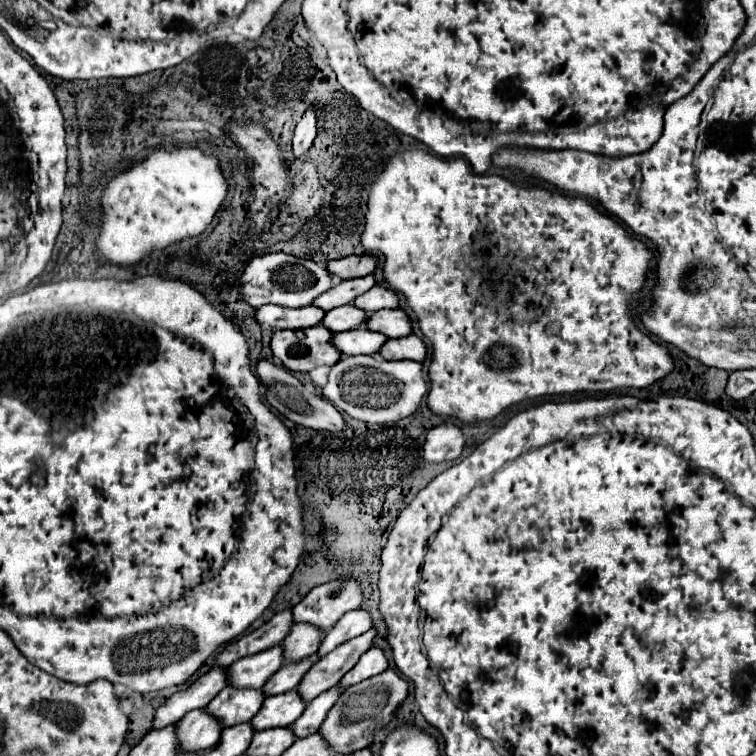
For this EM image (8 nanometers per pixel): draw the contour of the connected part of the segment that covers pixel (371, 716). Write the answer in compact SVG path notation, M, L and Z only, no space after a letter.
M386 669L384 673L364 679L358 685L348 687L340 699L334 703L334 707L328 711L324 725L320 725L318 733L324 737L324 741L328 743L332 753L354 753L360 751L364 747L368 747L372 743L374 731L382 729L384 725L390 723L394 711L400 707L400 703L406 699L408 695L408 683L406 679L402 679L396 671Z

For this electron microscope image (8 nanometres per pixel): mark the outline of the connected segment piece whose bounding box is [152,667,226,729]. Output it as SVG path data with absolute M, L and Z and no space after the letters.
M210 669L206 675L198 677L188 689L174 693L164 705L158 707L158 711L154 713L152 729L164 729L168 725L174 725L176 721L180 721L180 717L184 717L184 713L206 707L224 687L224 669Z

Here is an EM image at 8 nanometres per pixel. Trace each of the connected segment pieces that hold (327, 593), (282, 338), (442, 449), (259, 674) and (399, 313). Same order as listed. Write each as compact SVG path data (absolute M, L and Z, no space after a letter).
M338 579L326 585L314 587L294 609L294 623L310 623L322 631L328 631L336 625L336 621L360 607L362 593L360 585L354 579Z
M324 325L308 329L282 329L274 331L270 349L286 369L308 373L320 365L334 365L340 359L340 353L334 349L330 339L332 331L324 329Z
M442 423L428 431L428 437L422 449L424 449L426 461L442 463L442 461L458 459L462 453L462 447L464 447L462 431L452 423Z
M272 647L256 657L242 657L226 671L226 681L236 689L262 689L284 663L282 647Z
M382 309L378 313L370 313L366 319L366 327L390 339L406 337L412 333L410 319L402 309Z

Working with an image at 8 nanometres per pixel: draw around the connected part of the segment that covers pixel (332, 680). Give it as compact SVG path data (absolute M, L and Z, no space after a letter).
M370 629L368 633L364 633L364 635L360 635L360 637L352 639L352 641L336 647L326 657L320 657L320 661L316 661L306 671L306 675L302 677L300 685L296 687L298 693L300 693L300 697L306 703L310 703L320 693L332 689L334 685L338 685L338 681L342 679L342 675L346 675L358 663L358 657L368 647L372 647L374 635L376 635L376 631Z

